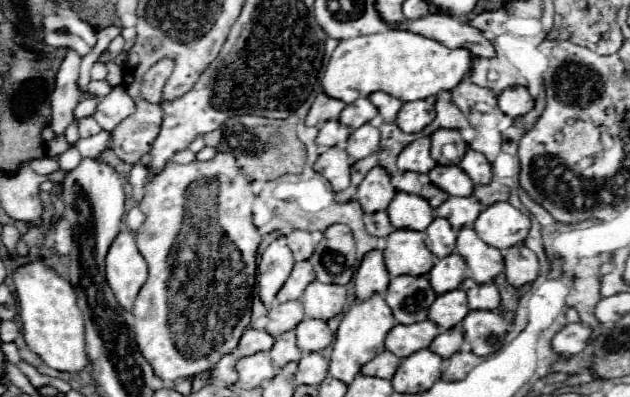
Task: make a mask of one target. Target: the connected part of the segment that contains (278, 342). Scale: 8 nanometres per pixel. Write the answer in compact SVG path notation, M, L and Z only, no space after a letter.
M287 331L283 335L279 335L275 339L275 345L273 349L269 351L271 359L273 359L273 365L277 369L283 369L289 361L299 361L301 359L301 351L295 343L295 331Z

